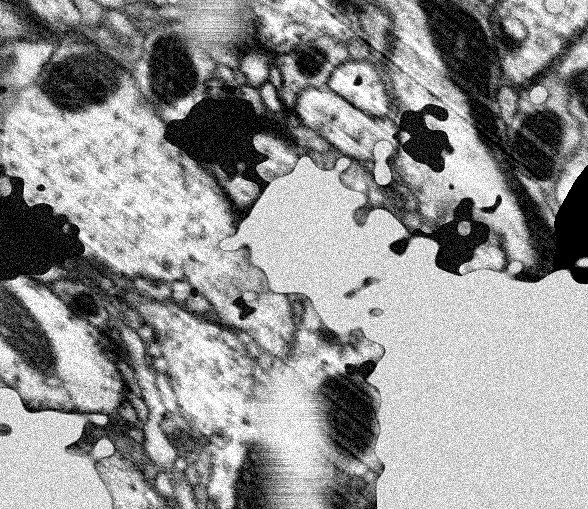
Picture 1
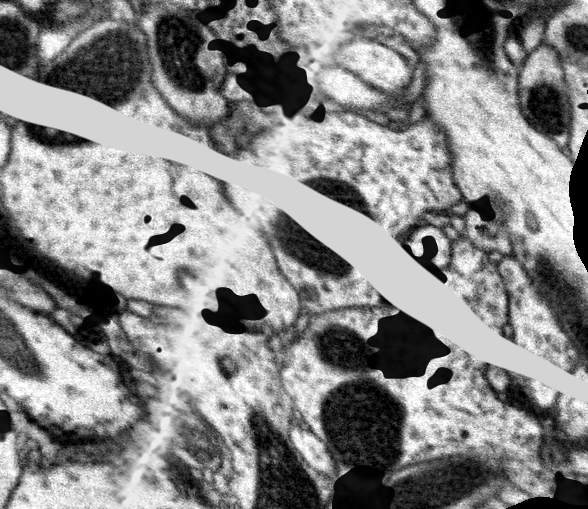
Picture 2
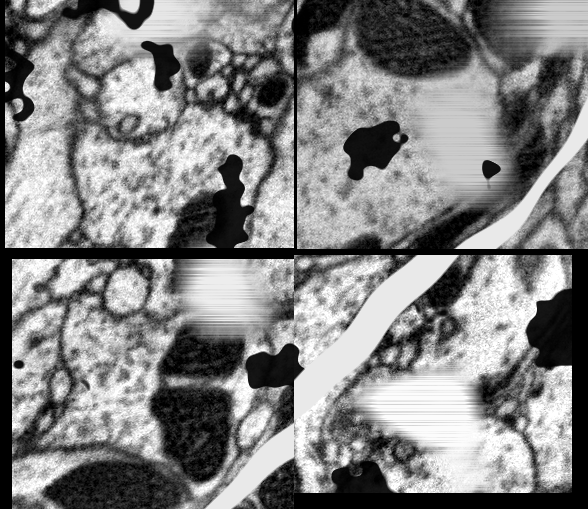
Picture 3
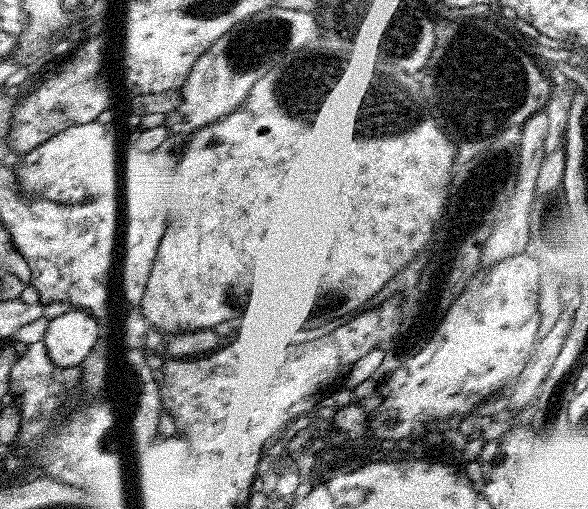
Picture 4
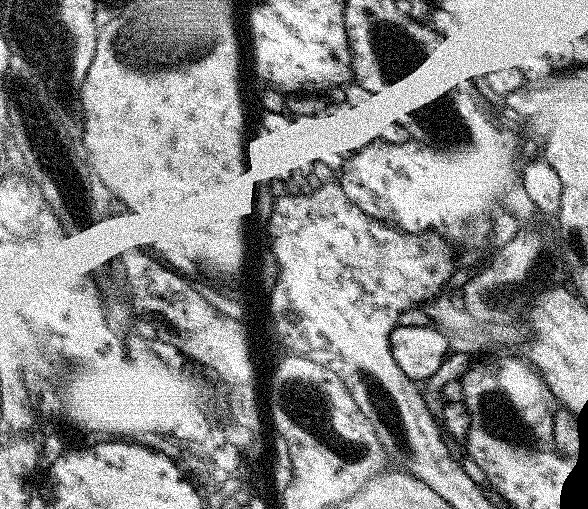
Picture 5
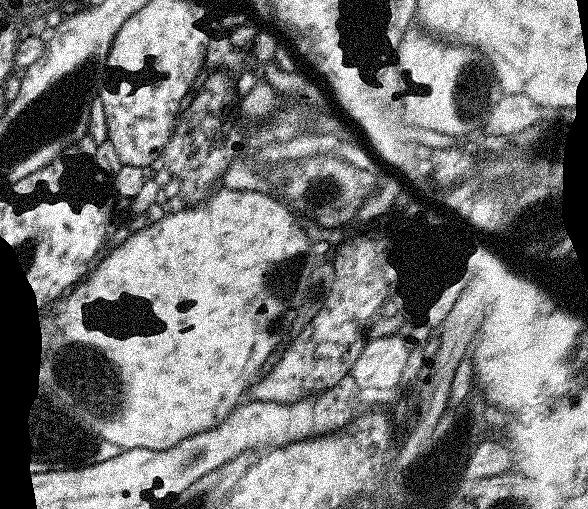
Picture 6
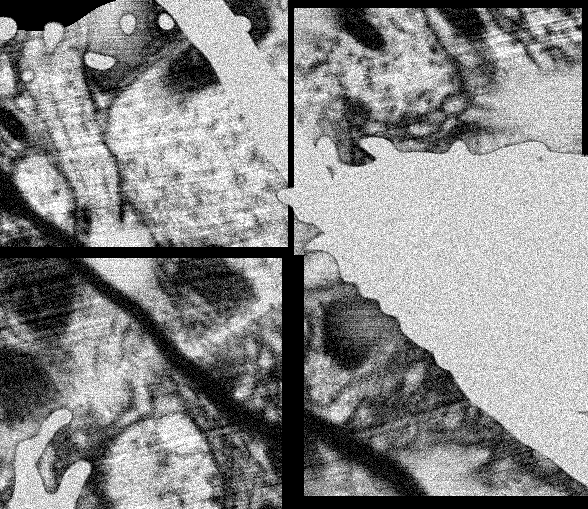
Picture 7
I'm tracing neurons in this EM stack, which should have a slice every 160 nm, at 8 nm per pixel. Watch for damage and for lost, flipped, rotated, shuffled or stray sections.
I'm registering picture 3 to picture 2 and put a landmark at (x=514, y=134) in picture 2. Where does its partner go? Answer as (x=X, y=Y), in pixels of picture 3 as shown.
(x=25, y=167)

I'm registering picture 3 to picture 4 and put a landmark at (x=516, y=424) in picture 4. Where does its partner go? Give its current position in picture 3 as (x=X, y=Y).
(x=553, y=371)

